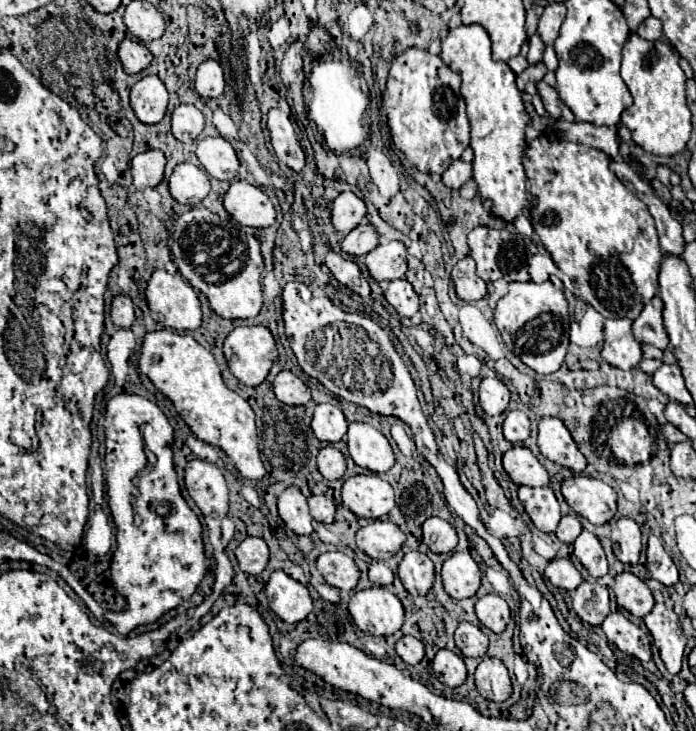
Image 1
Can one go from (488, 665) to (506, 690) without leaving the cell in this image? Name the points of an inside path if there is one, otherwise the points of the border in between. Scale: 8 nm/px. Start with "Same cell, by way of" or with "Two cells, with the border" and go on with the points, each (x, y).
Same cell, by way of (495, 680)

